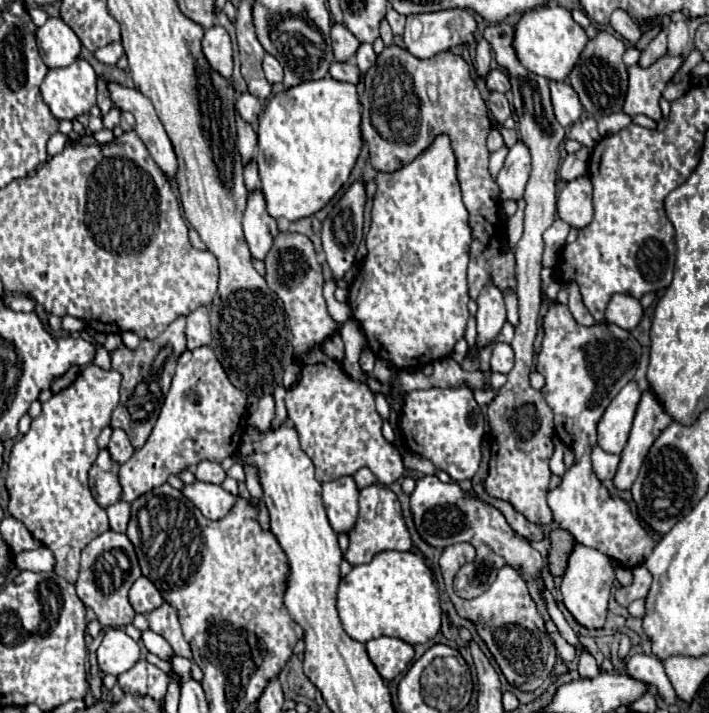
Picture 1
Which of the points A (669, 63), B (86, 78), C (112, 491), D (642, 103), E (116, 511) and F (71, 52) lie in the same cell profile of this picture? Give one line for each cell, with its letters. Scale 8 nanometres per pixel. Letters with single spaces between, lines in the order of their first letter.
A D
B
C
E
F

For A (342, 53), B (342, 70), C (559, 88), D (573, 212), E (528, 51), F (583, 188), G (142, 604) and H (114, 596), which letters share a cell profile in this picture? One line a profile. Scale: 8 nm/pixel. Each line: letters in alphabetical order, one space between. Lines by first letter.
A
B
C
D F
E
G
H

